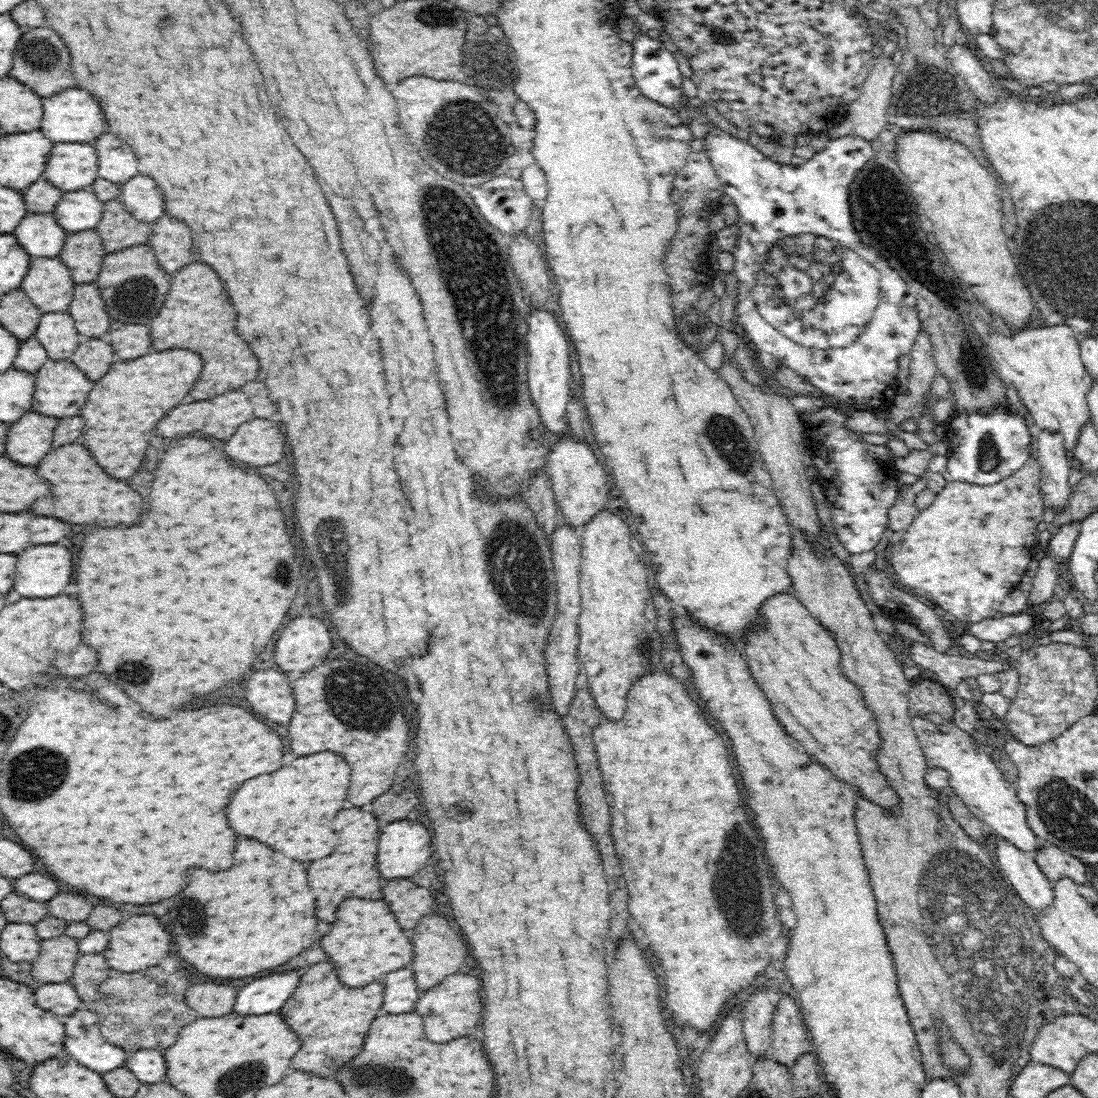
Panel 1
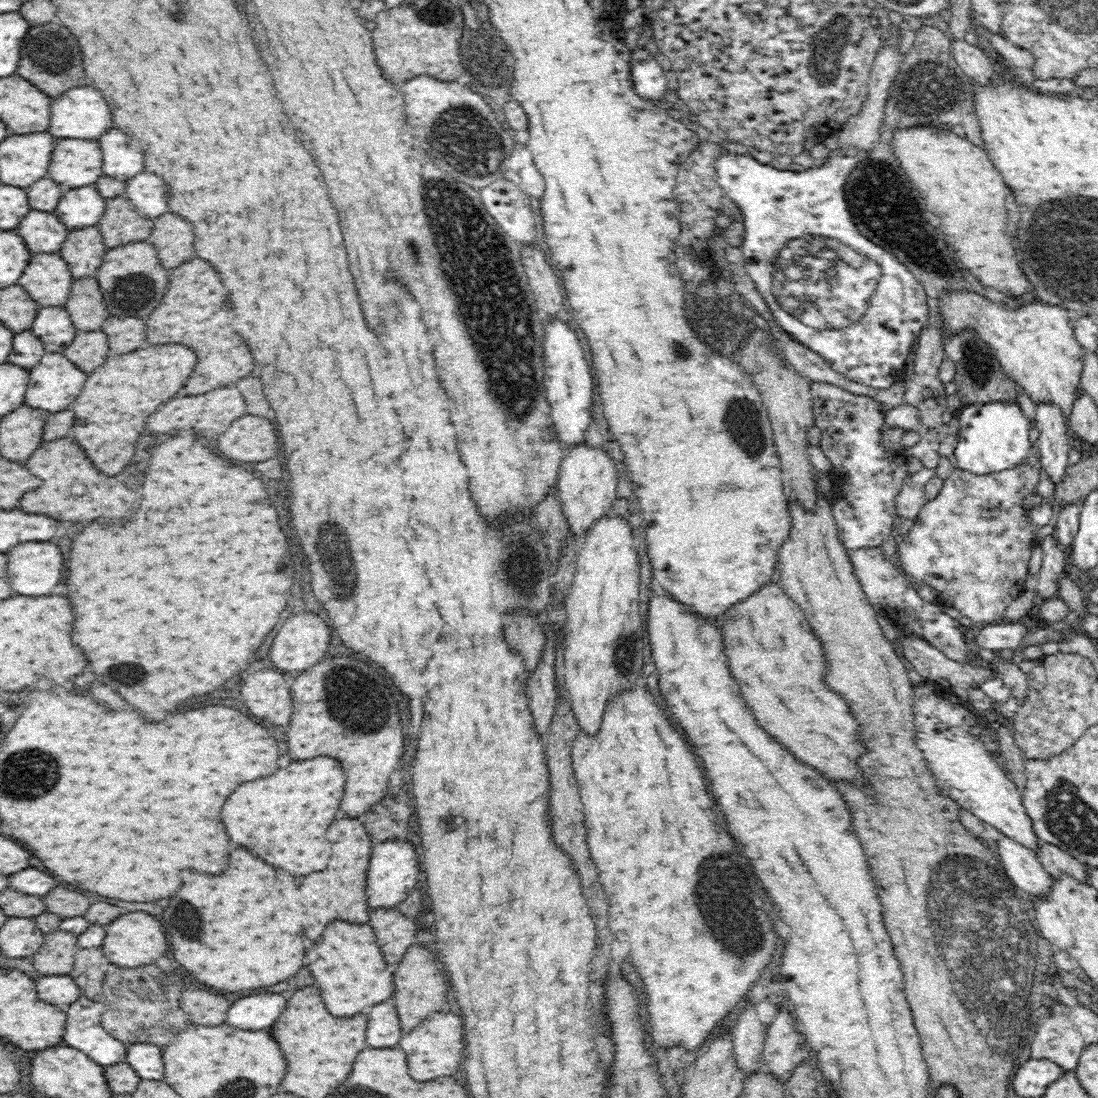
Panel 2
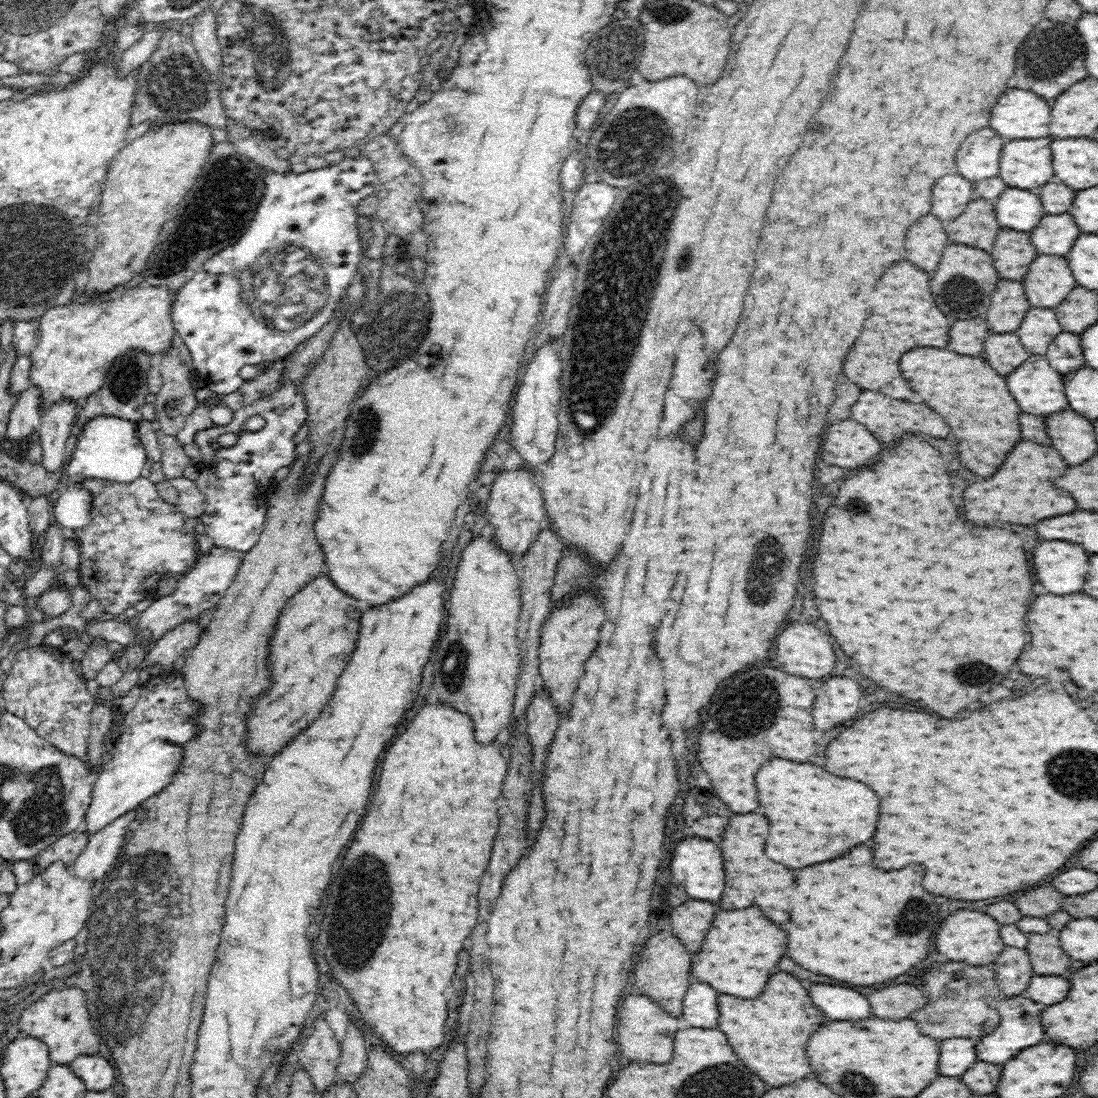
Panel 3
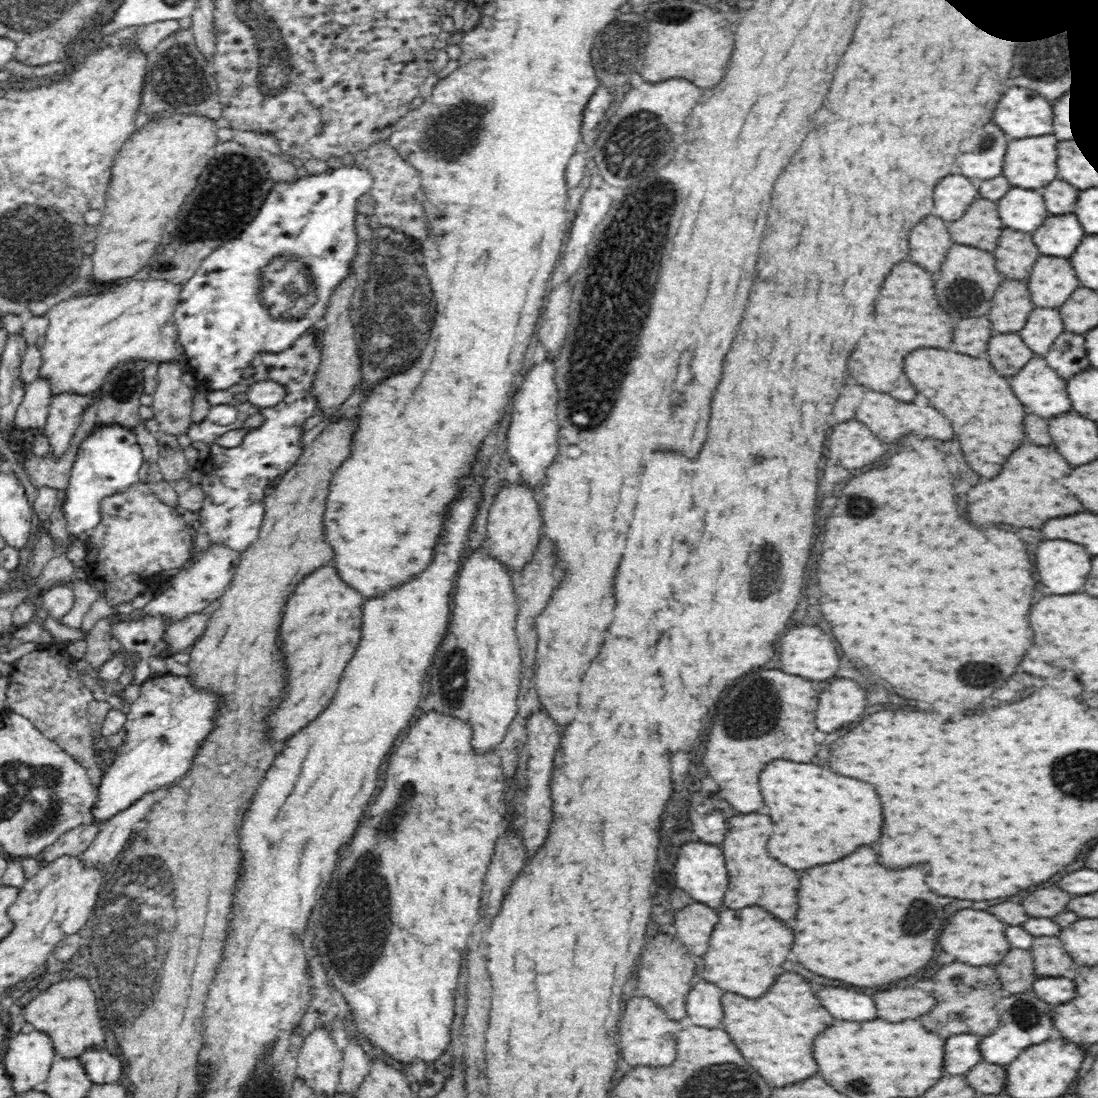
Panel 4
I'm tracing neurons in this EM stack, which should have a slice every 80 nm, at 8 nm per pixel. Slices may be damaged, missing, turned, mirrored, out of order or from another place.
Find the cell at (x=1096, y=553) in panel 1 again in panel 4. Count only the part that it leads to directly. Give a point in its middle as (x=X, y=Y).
(x=13, y=515)

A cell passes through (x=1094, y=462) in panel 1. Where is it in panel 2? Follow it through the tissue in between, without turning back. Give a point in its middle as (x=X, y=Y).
(x=1085, y=420)

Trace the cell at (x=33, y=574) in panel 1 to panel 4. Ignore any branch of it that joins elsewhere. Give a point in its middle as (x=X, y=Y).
(x=1064, y=567)

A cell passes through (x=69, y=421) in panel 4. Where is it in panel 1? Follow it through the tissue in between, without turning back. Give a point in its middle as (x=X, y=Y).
(x=1053, y=460)

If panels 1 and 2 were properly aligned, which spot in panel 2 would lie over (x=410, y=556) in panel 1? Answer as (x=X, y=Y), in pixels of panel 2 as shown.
(x=412, y=550)

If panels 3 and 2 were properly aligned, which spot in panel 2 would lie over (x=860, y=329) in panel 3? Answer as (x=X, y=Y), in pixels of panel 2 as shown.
(x=233, y=326)

